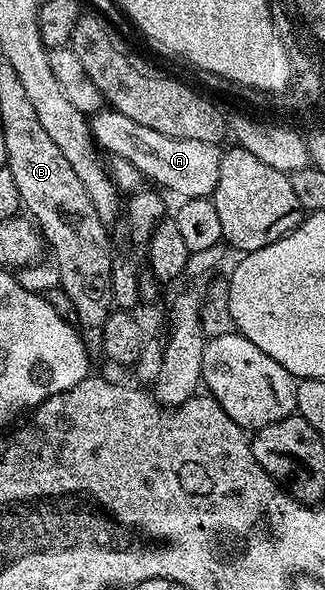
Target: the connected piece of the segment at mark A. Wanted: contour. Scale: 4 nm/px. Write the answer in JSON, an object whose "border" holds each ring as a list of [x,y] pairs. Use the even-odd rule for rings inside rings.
{"border":[[[111,107],[91,114],[90,124],[92,140],[105,154],[134,163],[141,176],[153,186],[161,190],[169,189],[170,192],[177,193],[177,198],[180,199],[211,197],[220,170],[220,145],[198,143],[198,139],[174,139],[170,135],[162,135],[162,131],[154,131],[143,123],[134,123],[134,119]]]}

